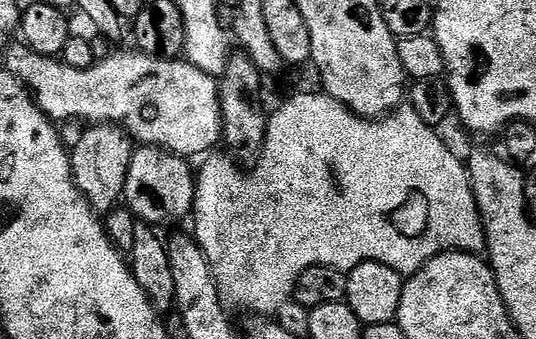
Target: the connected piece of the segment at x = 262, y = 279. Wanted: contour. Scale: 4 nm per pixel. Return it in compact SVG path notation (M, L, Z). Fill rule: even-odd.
M326 93L296 94L293 98L286 99L276 111L273 109L269 113L264 147L251 168L245 169L224 152L205 157L201 161L205 162L201 164L200 170L198 166L196 174L196 199L190 218L191 221L196 221L194 237L210 264L221 298L225 303L232 305L233 302L234 305L249 310L252 316L272 316L280 311L282 304L286 304L295 295L298 276L302 276L302 272L306 272L306 268L311 266L329 266L347 272L363 262L377 262L386 264L386 268L394 268L394 272L401 276L411 276L417 274L434 256L448 254L451 250L479 255L486 246L484 222L480 219L468 167L462 158L460 162L459 156L440 139L440 133L437 127L428 126L426 120L422 120L422 116L418 116L418 112L414 112L408 104L401 105L399 110L385 117L373 120L347 110L341 102Z

